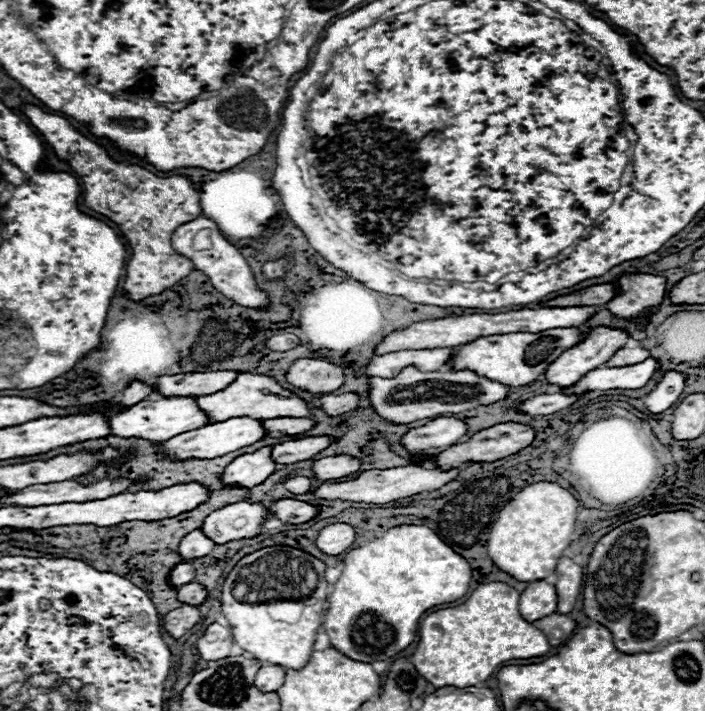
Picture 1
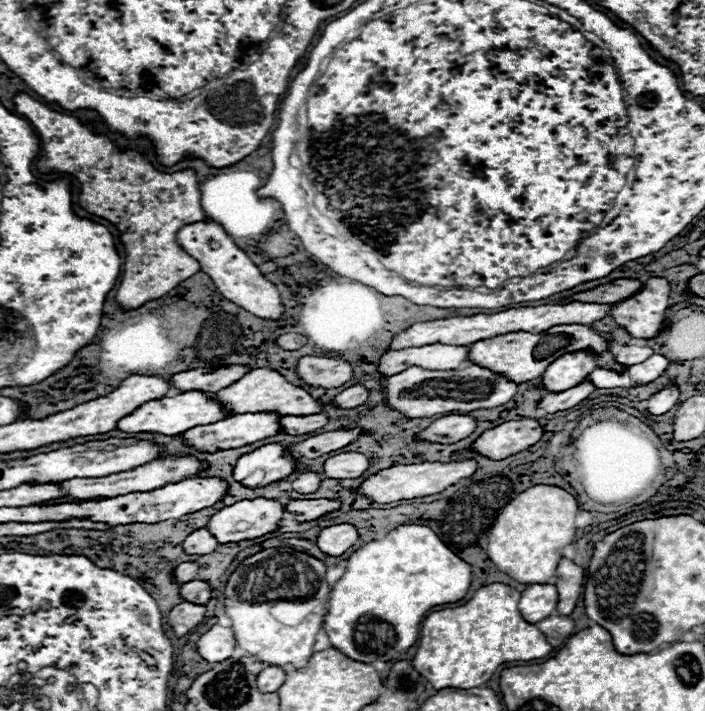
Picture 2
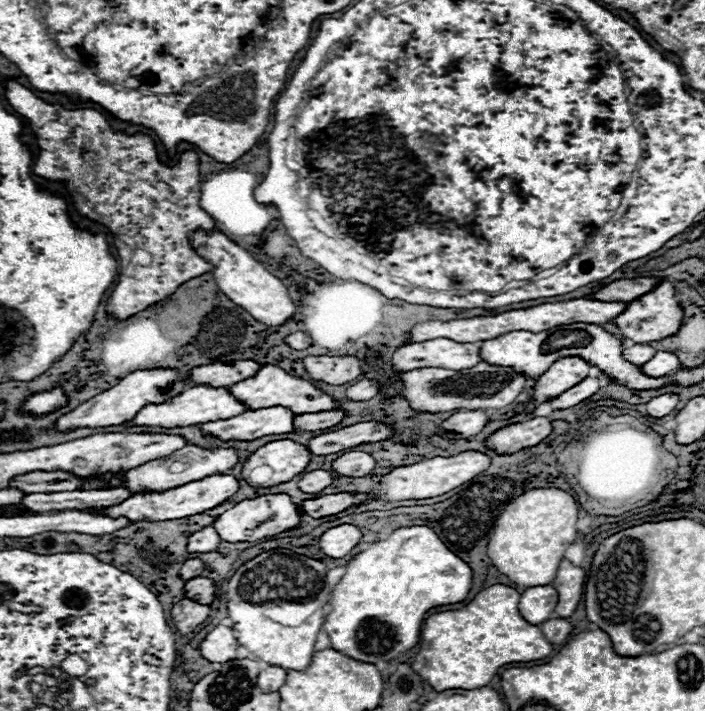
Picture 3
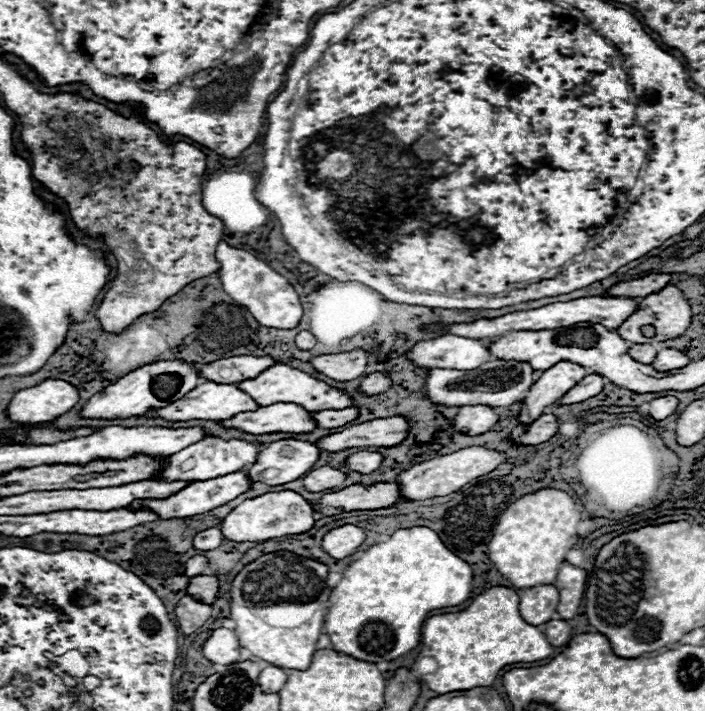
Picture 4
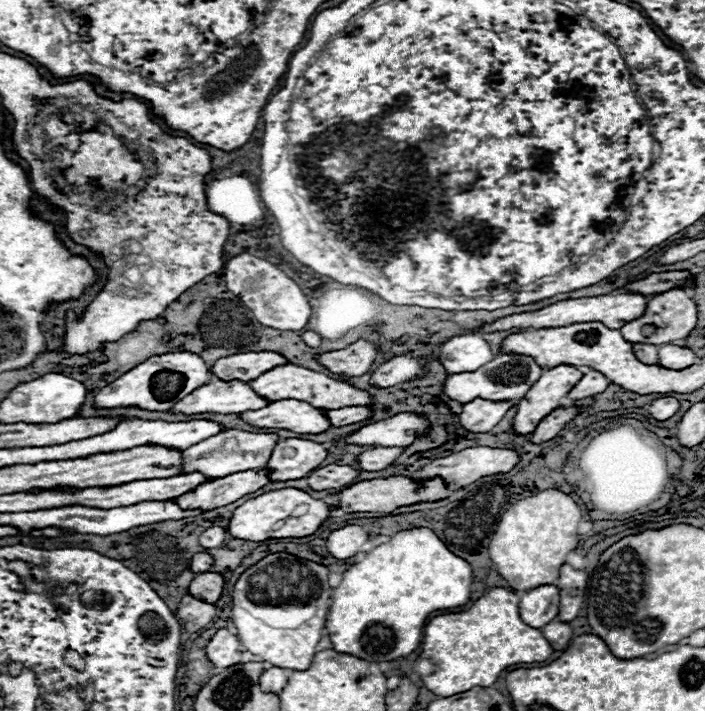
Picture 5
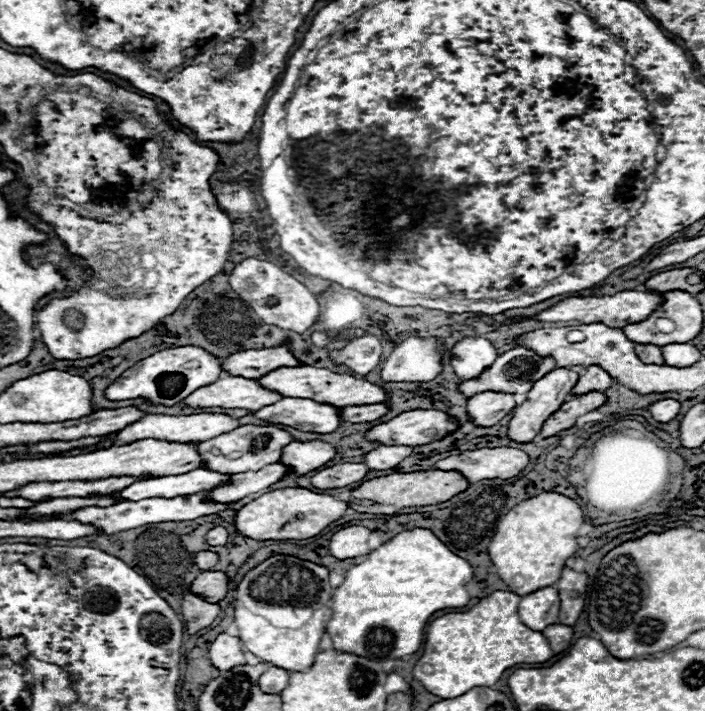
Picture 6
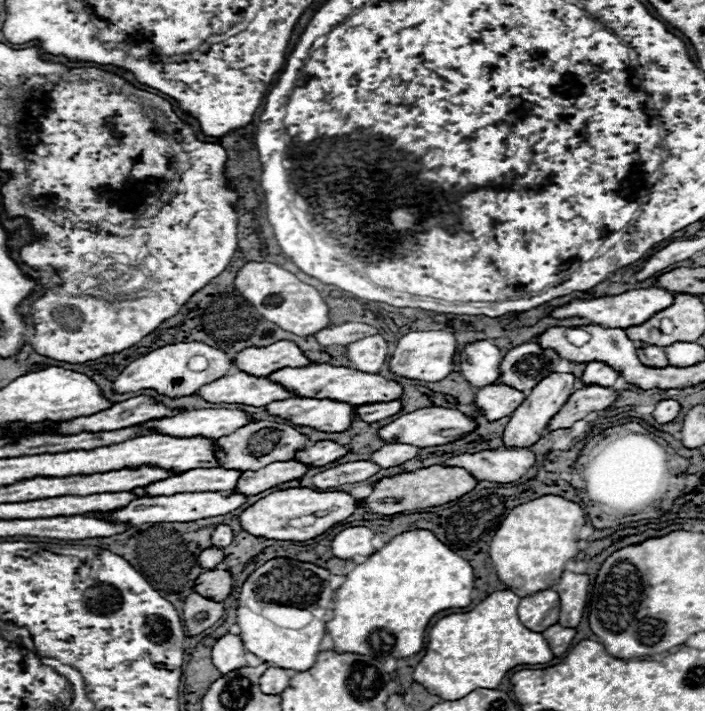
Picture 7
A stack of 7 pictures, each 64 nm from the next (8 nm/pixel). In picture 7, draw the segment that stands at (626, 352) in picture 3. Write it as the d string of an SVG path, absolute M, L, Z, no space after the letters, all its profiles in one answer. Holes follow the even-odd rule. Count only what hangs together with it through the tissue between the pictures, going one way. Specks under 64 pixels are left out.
M640 346L640 348L636 348L636 354L640 356L642 364L656 364L660 368L664 364L668 364L664 348L658 348L658 346Z

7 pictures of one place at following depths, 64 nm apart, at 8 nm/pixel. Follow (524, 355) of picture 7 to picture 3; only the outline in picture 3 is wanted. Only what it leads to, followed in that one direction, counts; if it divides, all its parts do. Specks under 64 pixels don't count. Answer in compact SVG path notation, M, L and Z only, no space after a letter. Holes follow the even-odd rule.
M476 364L466 370L444 370L444 368L414 368L398 376L402 388L398 396L408 400L416 412L448 412L448 410L494 410L514 402L522 392L526 378L516 376L510 368L496 368L490 364Z

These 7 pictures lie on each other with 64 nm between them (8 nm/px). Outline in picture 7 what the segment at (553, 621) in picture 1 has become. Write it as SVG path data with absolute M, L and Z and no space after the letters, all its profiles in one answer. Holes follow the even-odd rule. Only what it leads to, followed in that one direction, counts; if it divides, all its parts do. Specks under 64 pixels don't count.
M554 624L554 626L546 628L542 634L548 640L554 656L560 656L560 654L564 654L570 648L570 642L574 640L576 630L574 628L564 628L560 624Z

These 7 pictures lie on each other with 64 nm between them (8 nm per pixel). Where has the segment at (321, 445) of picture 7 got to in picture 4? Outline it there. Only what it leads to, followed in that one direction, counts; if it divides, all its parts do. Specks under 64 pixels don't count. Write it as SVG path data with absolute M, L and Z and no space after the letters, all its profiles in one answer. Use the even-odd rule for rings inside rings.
M294 438L278 440L258 452L256 462L248 470L248 476L256 478L256 474L270 470L272 472L270 478L264 480L268 486L286 484L302 478L318 460L318 454L320 450L310 442L302 442Z

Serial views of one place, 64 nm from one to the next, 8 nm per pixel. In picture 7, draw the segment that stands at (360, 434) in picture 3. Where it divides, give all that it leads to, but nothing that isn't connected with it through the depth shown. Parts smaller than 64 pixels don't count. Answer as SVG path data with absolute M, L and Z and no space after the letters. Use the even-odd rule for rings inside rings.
M420 408L414 410L410 414L404 414L400 418L396 418L394 422L386 424L384 428L378 430L378 436L386 442L386 444L412 444L412 446L436 446L436 444L448 444L448 440L456 440L460 436L464 436L466 432L470 432L474 428L474 420L464 416L458 410L448 410L448 408Z

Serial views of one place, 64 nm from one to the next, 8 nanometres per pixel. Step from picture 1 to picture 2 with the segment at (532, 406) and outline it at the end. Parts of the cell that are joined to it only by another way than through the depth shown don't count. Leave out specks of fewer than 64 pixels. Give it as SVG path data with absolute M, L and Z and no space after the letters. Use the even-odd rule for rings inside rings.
M586 380L570 390L564 390L564 392L550 392L546 394L542 400L538 400L538 408L546 410L548 414L552 412L558 412L558 410L568 410L572 406L576 406L578 402L582 402L584 398L588 398L596 388L592 384L588 384Z

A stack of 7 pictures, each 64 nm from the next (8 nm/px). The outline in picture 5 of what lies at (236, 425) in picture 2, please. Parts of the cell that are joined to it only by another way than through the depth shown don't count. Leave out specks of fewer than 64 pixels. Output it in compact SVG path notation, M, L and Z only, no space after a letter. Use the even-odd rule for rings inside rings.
M278 400L260 410L242 412L240 418L242 422L260 430L282 428L282 430L292 430L298 434L318 434L330 428L328 420L324 420L320 412L324 410L312 408L308 402Z

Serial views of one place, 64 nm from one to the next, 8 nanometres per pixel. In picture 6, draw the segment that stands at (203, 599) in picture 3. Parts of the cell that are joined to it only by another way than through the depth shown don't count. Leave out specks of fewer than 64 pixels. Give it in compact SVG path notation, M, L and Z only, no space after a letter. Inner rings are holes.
M202 572L192 584L190 592L204 600L220 602L228 592L228 576L224 572Z

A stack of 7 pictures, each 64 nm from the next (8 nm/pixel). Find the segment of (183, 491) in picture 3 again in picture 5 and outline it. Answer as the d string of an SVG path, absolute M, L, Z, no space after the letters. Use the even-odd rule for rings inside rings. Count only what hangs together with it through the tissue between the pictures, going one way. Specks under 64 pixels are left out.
M268 470L236 472L232 476L224 476L224 478L204 482L204 484L196 486L194 490L188 490L186 494L182 494L174 500L184 510L206 512L206 510L212 510L212 508L218 508L218 506L226 506L226 504L242 498L244 494L256 492L258 488L268 484L266 474L268 474Z

